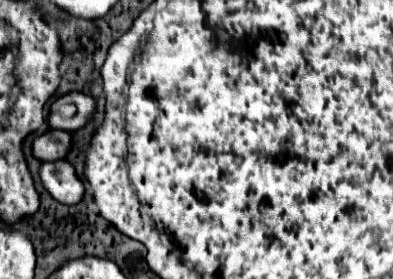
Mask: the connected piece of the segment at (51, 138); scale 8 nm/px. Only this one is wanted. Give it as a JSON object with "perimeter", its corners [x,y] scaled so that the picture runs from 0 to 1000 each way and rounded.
{"perimeter":[[[122,466],[81,502],[81,559],[102,581],[153,573],[178,538],[178,473]]]}

